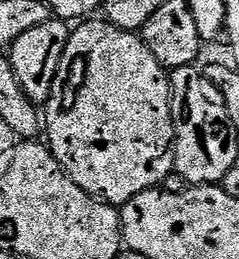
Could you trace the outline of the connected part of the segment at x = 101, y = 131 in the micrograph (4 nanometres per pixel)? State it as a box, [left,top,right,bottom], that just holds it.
[42,17,176,205]

